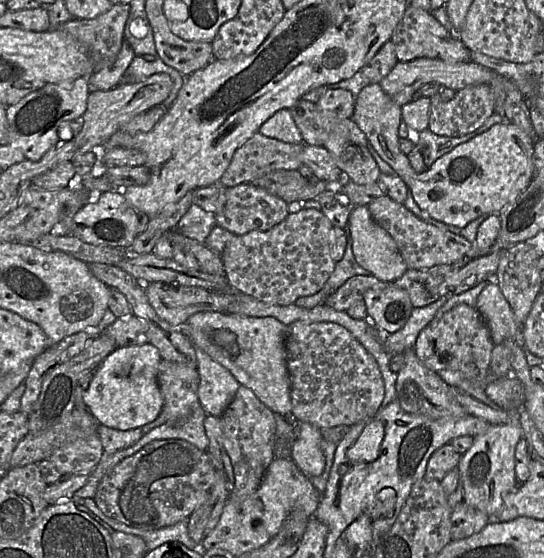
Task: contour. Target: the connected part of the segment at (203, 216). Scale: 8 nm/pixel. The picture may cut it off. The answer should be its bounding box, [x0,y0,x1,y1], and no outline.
[175,204,217,244]

